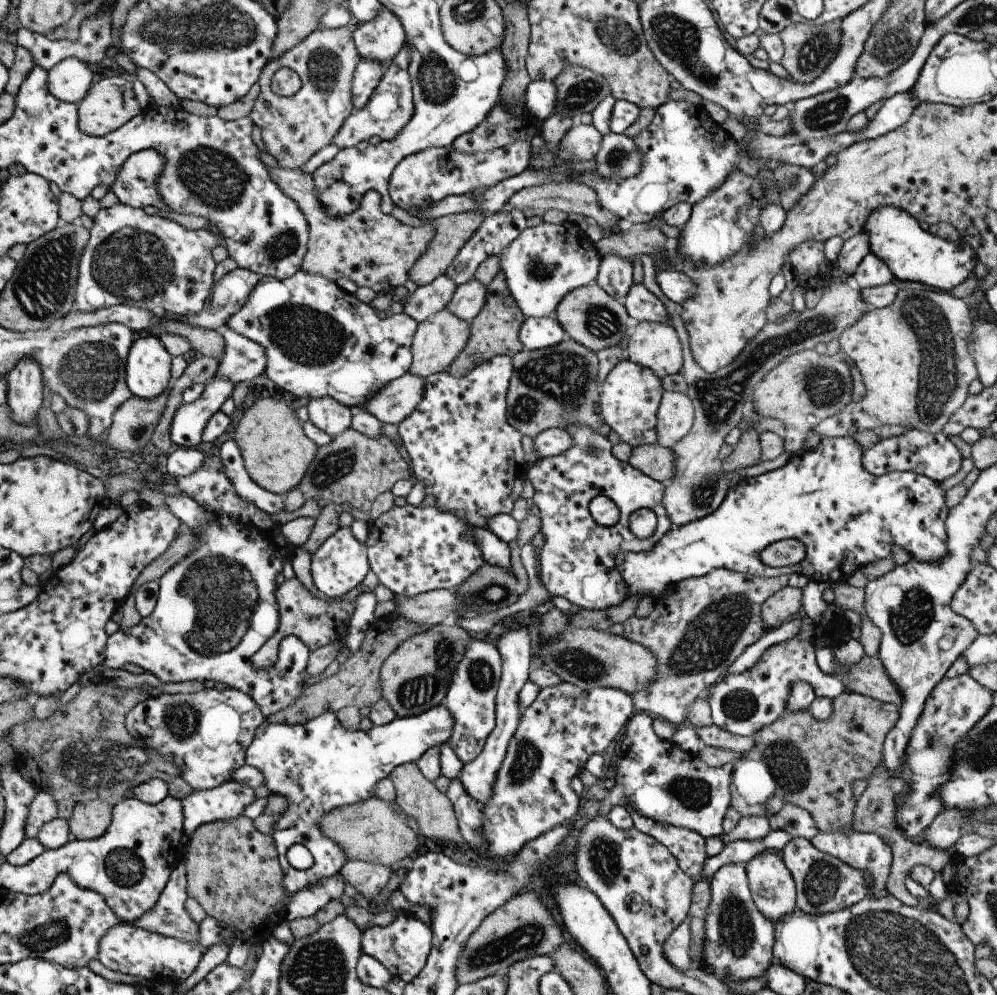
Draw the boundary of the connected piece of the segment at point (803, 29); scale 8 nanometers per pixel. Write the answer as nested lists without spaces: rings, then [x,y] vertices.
[[[841,21],[830,22],[821,26],[799,23],[782,30],[779,35],[785,51],[779,63],[790,74],[790,78],[798,84],[812,84],[830,66],[830,62],[838,56],[838,50],[840,50],[841,26]]]

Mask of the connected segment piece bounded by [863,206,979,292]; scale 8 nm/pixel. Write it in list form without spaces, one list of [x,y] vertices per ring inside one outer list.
[[[880,206],[870,214],[863,228],[868,234],[870,252],[876,254],[896,278],[920,282],[944,292],[949,292],[974,276],[974,268],[979,261],[970,245],[962,240],[949,241],[940,238],[930,231],[923,230],[918,223],[906,210],[895,206]]]

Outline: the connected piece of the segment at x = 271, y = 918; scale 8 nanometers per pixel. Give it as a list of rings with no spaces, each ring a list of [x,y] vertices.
[[[243,815],[232,820],[202,824],[189,838],[185,864],[186,894],[196,900],[206,915],[228,926],[233,934],[245,943],[262,944],[266,937],[273,936],[275,927],[286,920],[287,902],[284,894],[284,874],[278,862],[278,852],[272,836],[261,834],[253,821]]]

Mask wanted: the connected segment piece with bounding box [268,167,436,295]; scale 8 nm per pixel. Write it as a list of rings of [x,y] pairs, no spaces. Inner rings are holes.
[[[268,168],[270,179],[280,190],[290,196],[298,208],[304,212],[310,226],[307,252],[301,270],[308,274],[320,274],[328,280],[338,281],[342,276],[350,278],[358,287],[368,287],[377,295],[393,293],[399,286],[409,285],[409,272],[426,252],[436,234],[432,221],[419,227],[413,227],[396,220],[391,214],[384,214],[378,192],[370,190],[364,194],[360,206],[352,214],[328,216],[326,208],[318,200],[313,174],[306,174],[300,168]]]

